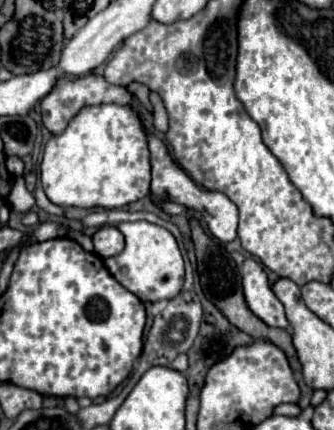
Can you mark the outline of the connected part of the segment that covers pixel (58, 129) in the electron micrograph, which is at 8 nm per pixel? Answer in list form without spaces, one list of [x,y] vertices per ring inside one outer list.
[[[85,75],[85,77],[59,77],[53,85],[53,89],[43,97],[41,101],[41,115],[43,115],[43,125],[53,133],[53,135],[61,135],[65,131],[65,127],[69,125],[69,121],[83,109],[83,107],[93,107],[93,105],[101,105],[101,103],[119,103],[119,105],[129,105],[133,107],[133,95],[121,87],[121,85],[111,85],[109,81],[105,81],[105,77],[101,75]]]

